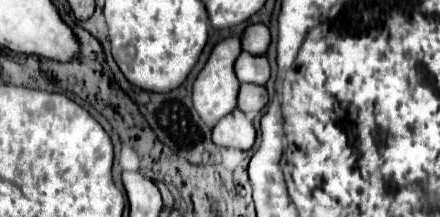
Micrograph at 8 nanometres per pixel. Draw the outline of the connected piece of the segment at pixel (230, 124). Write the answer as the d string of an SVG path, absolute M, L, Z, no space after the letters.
M234 110L228 116L224 116L212 130L212 140L218 146L226 148L240 148L250 150L256 140L256 130L252 122L244 116L242 110Z

